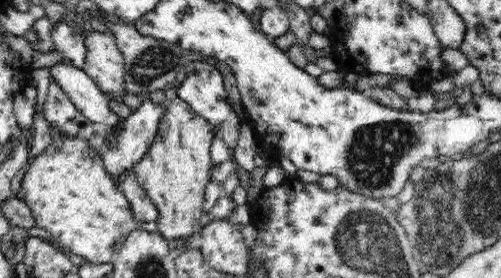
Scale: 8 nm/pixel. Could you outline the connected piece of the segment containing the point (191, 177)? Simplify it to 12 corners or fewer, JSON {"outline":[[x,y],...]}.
{"outline":[[177,97],[131,169],[175,253],[201,230],[213,136]]}

